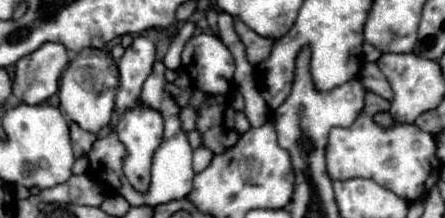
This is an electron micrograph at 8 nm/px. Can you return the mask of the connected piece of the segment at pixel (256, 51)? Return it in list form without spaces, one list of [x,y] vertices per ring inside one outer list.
[[[235,19],[235,31],[239,33],[239,37],[243,39],[243,43],[245,43],[245,47],[247,47],[247,59],[249,59],[249,63],[251,63],[253,67],[261,65],[261,63],[269,57],[275,39],[257,35],[255,31],[251,31],[251,29],[249,29],[243,21],[239,21],[239,19]]]

